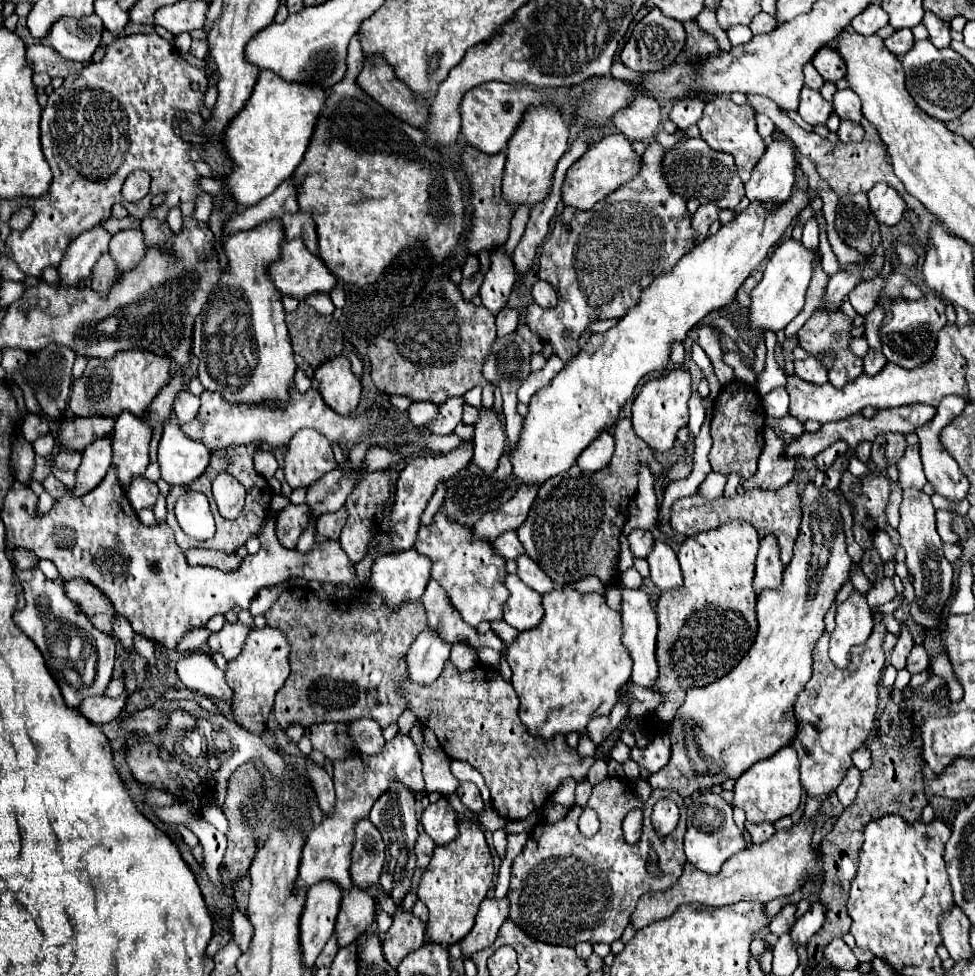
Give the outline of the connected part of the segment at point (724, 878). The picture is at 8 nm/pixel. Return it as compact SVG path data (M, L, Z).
M799 820L789 830L775 832L775 836L759 846L751 844L743 852L731 856L723 866L721 872L709 876L697 870L691 862L685 864L679 882L665 890L665 892L651 892L643 894L637 902L637 908L631 916L631 926L635 930L645 928L651 922L661 918L669 918L681 904L705 904L705 906L727 906L741 900L755 900L755 902L771 902L773 898L791 896L799 886L801 878L811 878L817 872L817 856L811 850L811 836L813 826L807 820Z

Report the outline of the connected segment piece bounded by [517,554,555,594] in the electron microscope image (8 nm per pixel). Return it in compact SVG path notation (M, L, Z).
M519 556L517 558L517 576L533 590L537 590L539 594L551 592L555 588L555 584L551 582L551 578L547 574L543 574L543 570L527 556Z

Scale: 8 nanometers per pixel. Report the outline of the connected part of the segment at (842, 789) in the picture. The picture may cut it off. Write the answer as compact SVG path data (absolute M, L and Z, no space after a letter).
M853 766L853 768L849 768L847 778L841 782L835 791L838 799L845 808L848 807L853 800L855 800L859 784L861 784L861 772Z

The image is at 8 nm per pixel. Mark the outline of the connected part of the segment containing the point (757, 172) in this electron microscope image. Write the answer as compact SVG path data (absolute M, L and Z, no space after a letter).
M791 138L771 142L765 154L759 158L751 180L745 184L747 198L763 200L767 208L777 202L785 202L795 184L797 152Z

